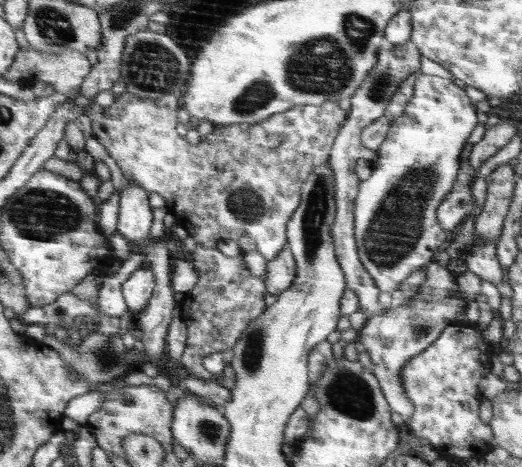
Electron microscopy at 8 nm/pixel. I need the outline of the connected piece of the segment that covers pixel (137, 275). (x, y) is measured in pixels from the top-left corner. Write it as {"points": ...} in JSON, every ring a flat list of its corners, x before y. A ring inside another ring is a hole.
{"points":[[138,268,124,281,123,298,128,312,132,315,144,311,150,303,150,295,154,289,154,272,150,268]]}

